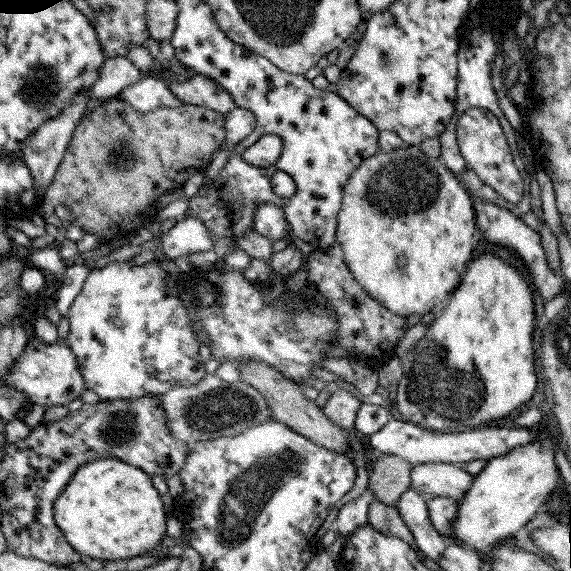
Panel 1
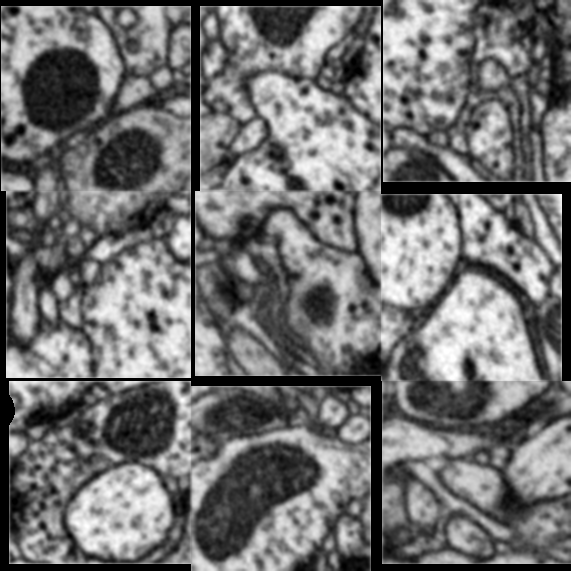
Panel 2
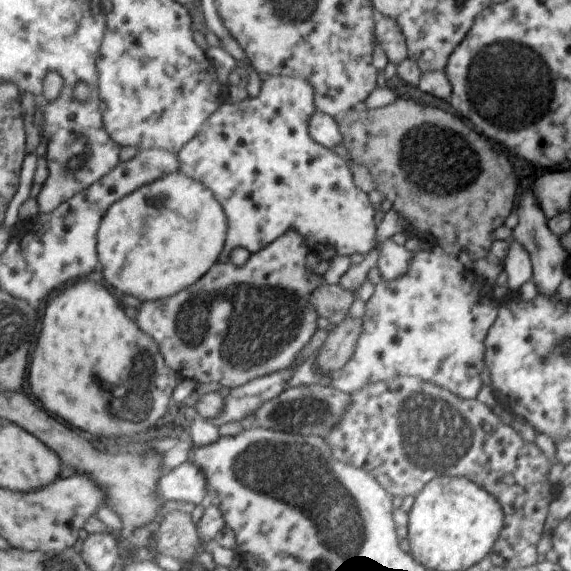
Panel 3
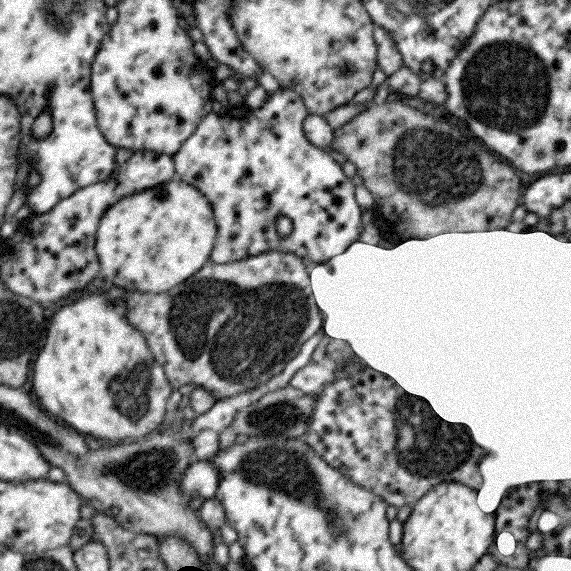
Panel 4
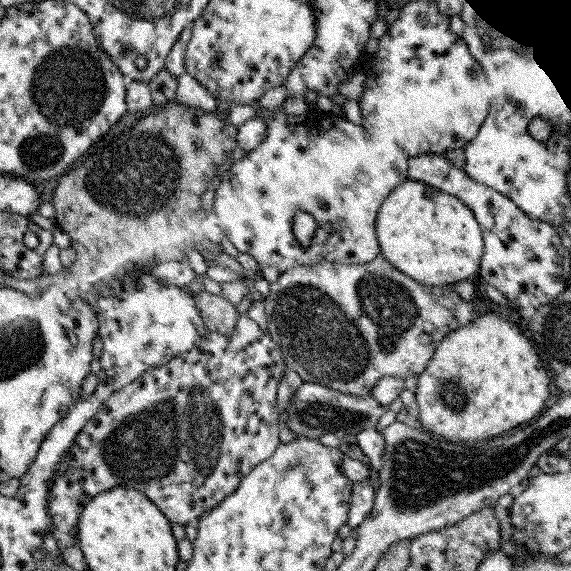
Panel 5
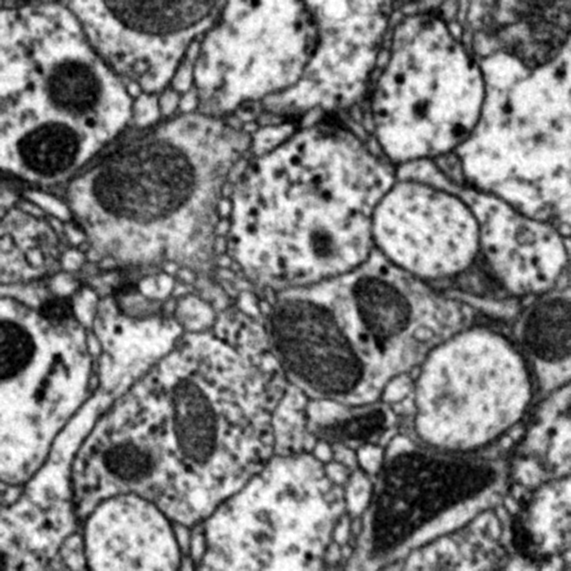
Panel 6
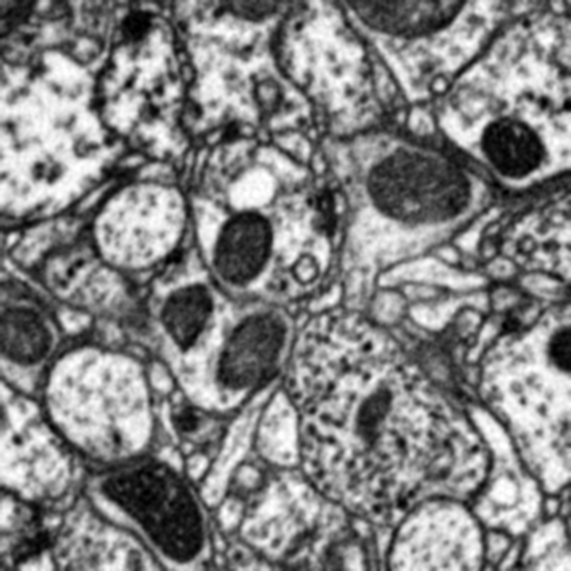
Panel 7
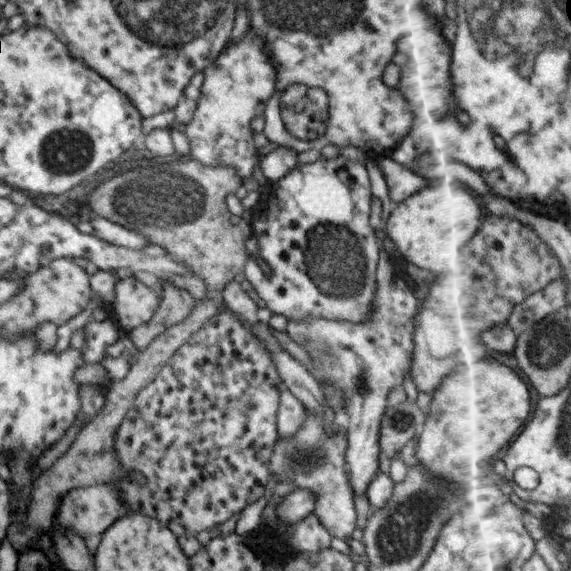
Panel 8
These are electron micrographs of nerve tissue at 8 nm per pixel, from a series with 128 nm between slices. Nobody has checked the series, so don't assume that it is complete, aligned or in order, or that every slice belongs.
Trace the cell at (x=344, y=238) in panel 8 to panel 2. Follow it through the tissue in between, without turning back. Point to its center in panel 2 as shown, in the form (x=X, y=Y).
(x=333, y=151)

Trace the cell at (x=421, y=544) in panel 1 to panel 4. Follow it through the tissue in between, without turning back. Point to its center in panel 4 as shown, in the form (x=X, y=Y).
(x=200, y=480)

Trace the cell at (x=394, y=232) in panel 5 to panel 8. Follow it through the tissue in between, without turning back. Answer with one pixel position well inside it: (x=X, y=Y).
(x=441, y=229)

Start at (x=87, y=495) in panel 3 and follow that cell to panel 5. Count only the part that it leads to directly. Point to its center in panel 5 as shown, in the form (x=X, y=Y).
(x=559, y=511)

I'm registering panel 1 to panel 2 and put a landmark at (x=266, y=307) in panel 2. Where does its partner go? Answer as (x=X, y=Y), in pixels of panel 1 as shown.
(x=259, y=316)

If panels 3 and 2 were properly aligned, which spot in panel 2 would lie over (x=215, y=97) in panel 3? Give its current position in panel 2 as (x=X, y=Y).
(x=361, y=95)

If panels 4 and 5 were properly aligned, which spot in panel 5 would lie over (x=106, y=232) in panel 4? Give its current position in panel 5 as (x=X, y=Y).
(x=468, y=233)

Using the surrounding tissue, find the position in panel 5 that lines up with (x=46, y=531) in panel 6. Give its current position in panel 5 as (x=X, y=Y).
(x=44, y=529)

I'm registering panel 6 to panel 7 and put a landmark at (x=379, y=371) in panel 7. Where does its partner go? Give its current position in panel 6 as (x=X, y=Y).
(x=191, y=371)

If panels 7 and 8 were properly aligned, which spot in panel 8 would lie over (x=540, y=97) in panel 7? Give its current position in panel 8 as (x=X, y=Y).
(x=32, y=105)

